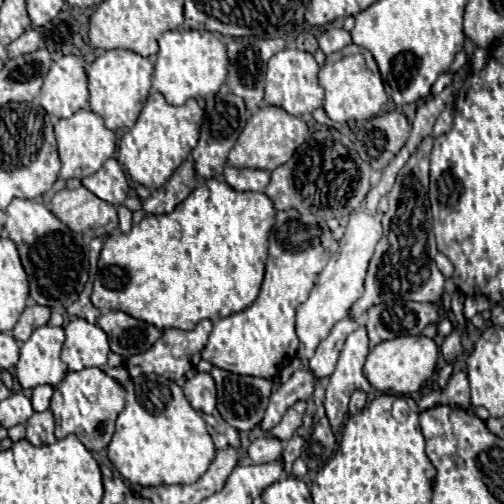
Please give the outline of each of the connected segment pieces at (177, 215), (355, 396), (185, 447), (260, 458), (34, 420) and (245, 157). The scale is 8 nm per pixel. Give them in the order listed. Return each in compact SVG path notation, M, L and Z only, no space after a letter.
M222 179L202 181L172 213L146 215L130 233L110 235L104 241L92 303L104 311L124 311L158 329L194 329L202 319L222 319L252 305L260 293L268 259L268 235L276 209L266 193L236 191Z
M354 391L350 397L350 413L358 413L366 407L366 393L364 391Z
M110 369L126 389L126 407L116 419L116 433L108 445L108 459L132 487L196 483L214 461L216 449L206 421L186 401L182 389L160 375L132 379L128 371Z
M264 435L262 439L256 439L248 447L248 455L254 463L272 463L282 457L282 443L280 439L272 435Z
M42 411L42 413L34 413L28 421L26 421L26 439L32 445L46 445L46 443L54 443L54 415L52 411Z
M260 107L242 129L236 145L232 147L228 155L228 165L232 167L254 167L254 169L268 169L274 171L282 163L286 163L296 147L302 145L302 141L308 135L308 127L300 117L294 117L286 113L280 107Z

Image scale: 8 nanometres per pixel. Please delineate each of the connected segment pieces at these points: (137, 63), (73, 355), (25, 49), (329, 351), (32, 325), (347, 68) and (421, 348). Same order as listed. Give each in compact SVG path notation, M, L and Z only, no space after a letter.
M112 49L96 57L96 61L88 69L90 105L92 111L104 119L108 129L118 131L118 129L134 127L152 87L152 73L154 73L154 65L146 57L134 51Z
M74 317L64 327L64 333L66 341L62 347L62 361L68 365L68 371L106 365L106 355L110 347L106 333L98 325Z
M28 29L16 41L12 41L6 49L8 49L8 55L10 57L20 57L20 55L26 55L26 53L36 51L40 45L42 45L40 33L34 31L34 29Z
M346 317L346 319L338 321L338 323L332 327L330 335L318 345L314 357L308 361L308 367L314 371L314 375L316 375L318 379L332 375L332 371L334 371L334 367L336 367L336 361L338 361L338 353L340 353L340 349L342 349L342 345L344 345L346 337L348 337L352 331L356 331L356 327L360 327L360 323L358 323L354 317Z
M44 305L26 307L24 313L20 315L20 319L18 319L14 331L12 331L14 339L16 339L16 341L26 341L26 339L32 335L32 331L34 331L36 327L46 325L48 319L50 319L50 307L44 307Z
M354 43L326 57L326 63L320 69L318 81L326 91L324 111L332 121L338 121L338 123L346 123L350 119L354 121L372 119L382 111L382 107L388 101L388 95L384 91L384 83L372 53Z
M404 335L376 345L364 365L364 373L370 385L382 393L392 395L410 395L420 391L422 383L432 377L438 363L438 345L424 335Z

